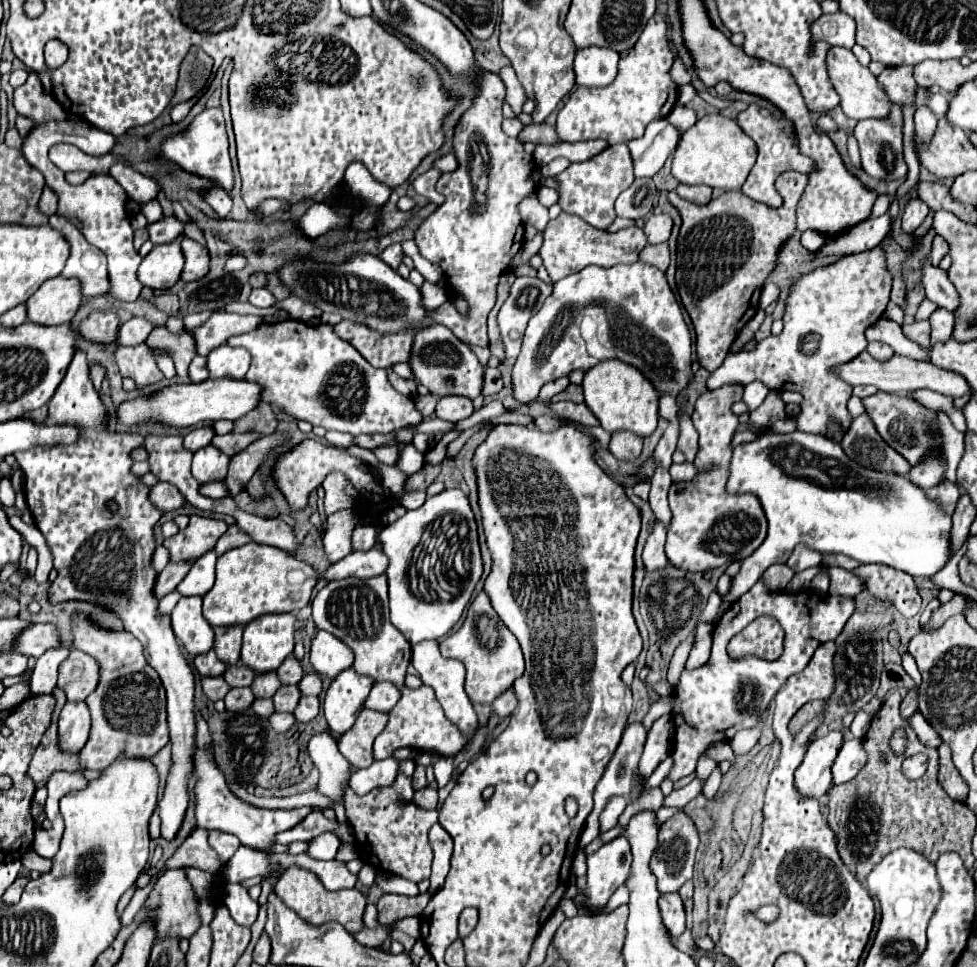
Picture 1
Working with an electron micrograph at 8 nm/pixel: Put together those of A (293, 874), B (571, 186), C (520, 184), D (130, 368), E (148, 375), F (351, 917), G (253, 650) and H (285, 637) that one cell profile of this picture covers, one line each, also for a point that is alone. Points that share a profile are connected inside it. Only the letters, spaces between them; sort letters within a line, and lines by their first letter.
A F
B
C
D E
G H

